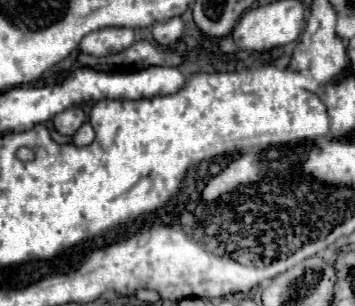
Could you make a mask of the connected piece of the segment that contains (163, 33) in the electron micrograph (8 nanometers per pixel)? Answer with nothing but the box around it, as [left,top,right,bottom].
[152,17,184,47]

